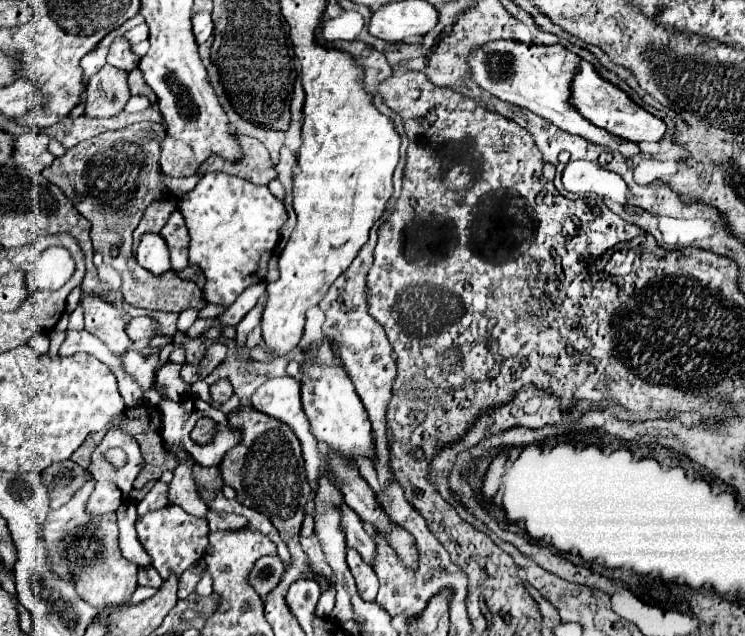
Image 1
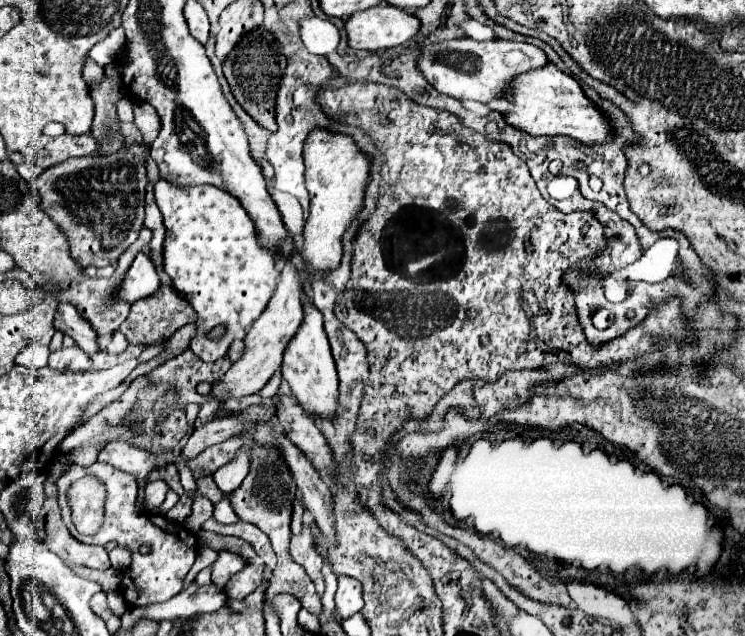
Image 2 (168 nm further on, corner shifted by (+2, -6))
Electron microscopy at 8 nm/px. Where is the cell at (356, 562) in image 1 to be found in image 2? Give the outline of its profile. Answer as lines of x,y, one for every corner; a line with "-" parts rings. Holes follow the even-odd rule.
339,576
339,588
335,594
335,608
341,618
349,618
351,614
363,608
363,584
351,576

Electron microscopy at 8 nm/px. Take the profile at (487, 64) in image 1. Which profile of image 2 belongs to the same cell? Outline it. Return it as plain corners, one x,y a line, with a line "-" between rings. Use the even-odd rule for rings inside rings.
457,38
449,42
429,44
421,50
419,56
419,68
423,70
423,76
427,78
427,82
431,82
433,88
459,100
477,100
483,104
503,98
511,86
511,80
515,80
517,76
539,70
547,64
549,58
541,48
525,42
507,40
477,42
471,38

